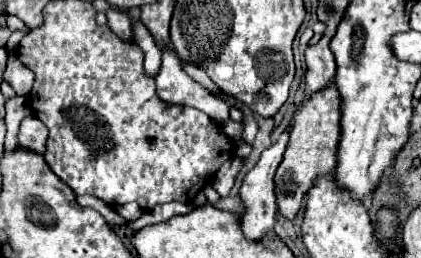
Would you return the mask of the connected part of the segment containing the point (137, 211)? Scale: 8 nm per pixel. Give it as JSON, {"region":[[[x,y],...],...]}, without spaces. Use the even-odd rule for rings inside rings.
{"region":[[[135,202],[117,208],[117,212],[119,212],[123,218],[127,218],[127,220],[137,220],[137,218],[141,218],[141,208],[139,208]]]}

